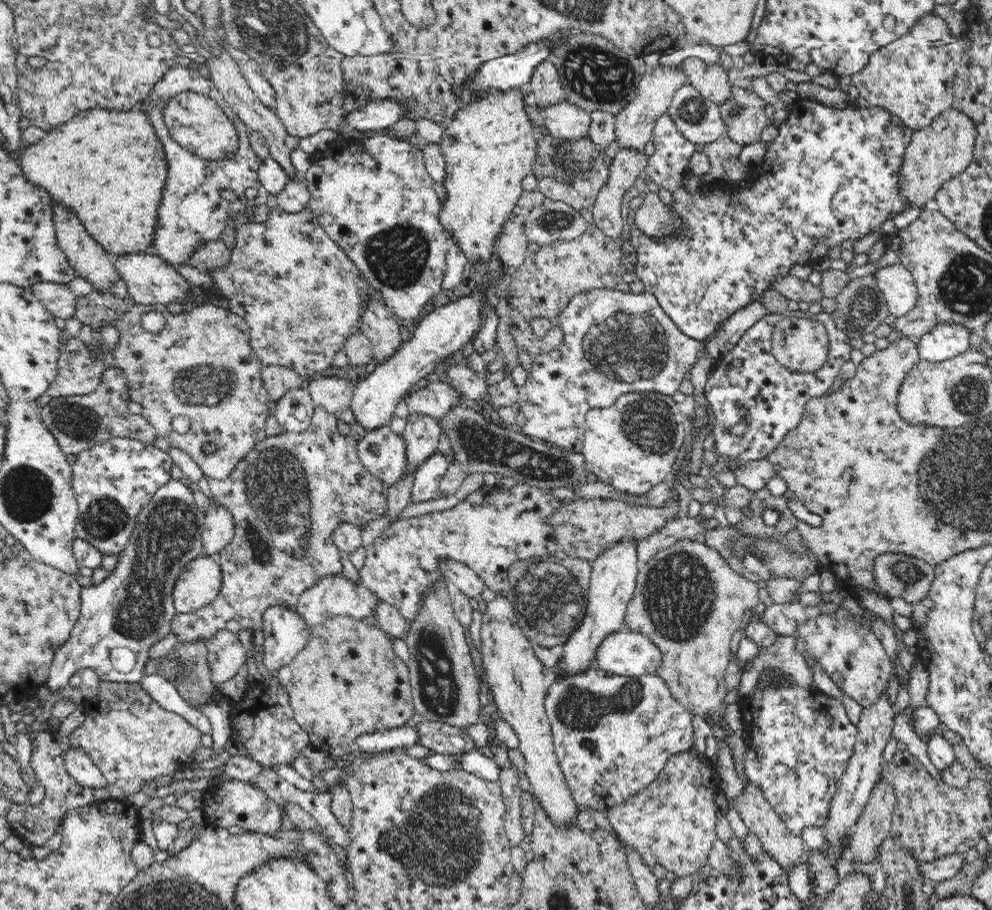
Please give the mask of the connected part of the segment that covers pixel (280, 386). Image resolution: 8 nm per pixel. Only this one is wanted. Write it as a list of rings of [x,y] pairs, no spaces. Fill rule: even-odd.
[[[269,365],[261,370],[264,388],[268,391],[269,400],[274,404],[288,390],[300,389],[305,385],[303,379],[291,368],[280,365]]]

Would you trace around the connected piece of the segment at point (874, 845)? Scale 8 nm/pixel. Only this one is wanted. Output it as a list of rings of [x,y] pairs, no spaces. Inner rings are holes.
[[[879,778],[866,808],[850,832],[848,856],[852,862],[876,860],[884,840],[890,838],[891,818],[895,809],[896,795],[891,784]]]

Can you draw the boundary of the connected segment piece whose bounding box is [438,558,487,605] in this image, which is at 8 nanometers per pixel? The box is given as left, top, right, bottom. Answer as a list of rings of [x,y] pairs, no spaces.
[[[440,560],[438,567],[448,582],[455,584],[467,597],[473,598],[483,605],[482,594],[487,586],[484,581],[465,564],[455,560]]]

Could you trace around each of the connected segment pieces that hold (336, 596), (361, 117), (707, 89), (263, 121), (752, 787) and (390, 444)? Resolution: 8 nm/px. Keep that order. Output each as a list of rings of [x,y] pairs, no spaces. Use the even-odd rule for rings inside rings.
[[[340,572],[340,574],[328,574],[328,576],[320,578],[312,588],[304,590],[302,595],[298,596],[294,609],[299,612],[306,626],[316,626],[322,622],[324,616],[342,616],[344,614],[344,616],[352,616],[352,618],[364,618],[364,616],[371,618],[379,602],[379,598],[364,587],[361,580],[355,585]]]
[[[382,99],[361,105],[360,109],[345,114],[344,124],[347,129],[378,132],[391,127],[402,118],[407,118],[406,107],[402,103]]]
[[[688,57],[680,67],[682,72],[686,73],[687,82],[704,98],[717,105],[730,100],[733,84],[728,80],[728,75],[720,63],[708,65],[700,58]]]
[[[221,51],[219,55],[216,55],[207,61],[207,67],[210,72],[210,76],[214,85],[217,86],[218,91],[224,97],[224,100],[230,105],[230,108],[240,117],[240,120],[254,132],[259,132],[267,140],[269,148],[269,156],[276,162],[280,163],[280,166],[284,169],[284,172],[289,178],[294,178],[296,175],[296,169],[292,165],[290,159],[290,149],[286,147],[284,140],[288,133],[284,123],[278,118],[278,115],[273,109],[268,108],[262,104],[262,101],[256,96],[256,93],[248,85],[248,81],[242,74],[242,69],[239,68],[237,62],[226,51]]]
[[[745,779],[745,791],[734,800],[734,808],[738,810],[748,831],[754,833],[762,843],[763,852],[773,856],[779,865],[788,873],[790,866],[804,862],[802,854],[805,852],[805,844],[802,838],[788,831],[785,824],[778,816],[770,803],[765,799],[762,791],[749,779]]]
[[[387,425],[367,431],[355,445],[362,469],[379,478],[386,486],[396,484],[408,472],[404,437],[394,433]]]

